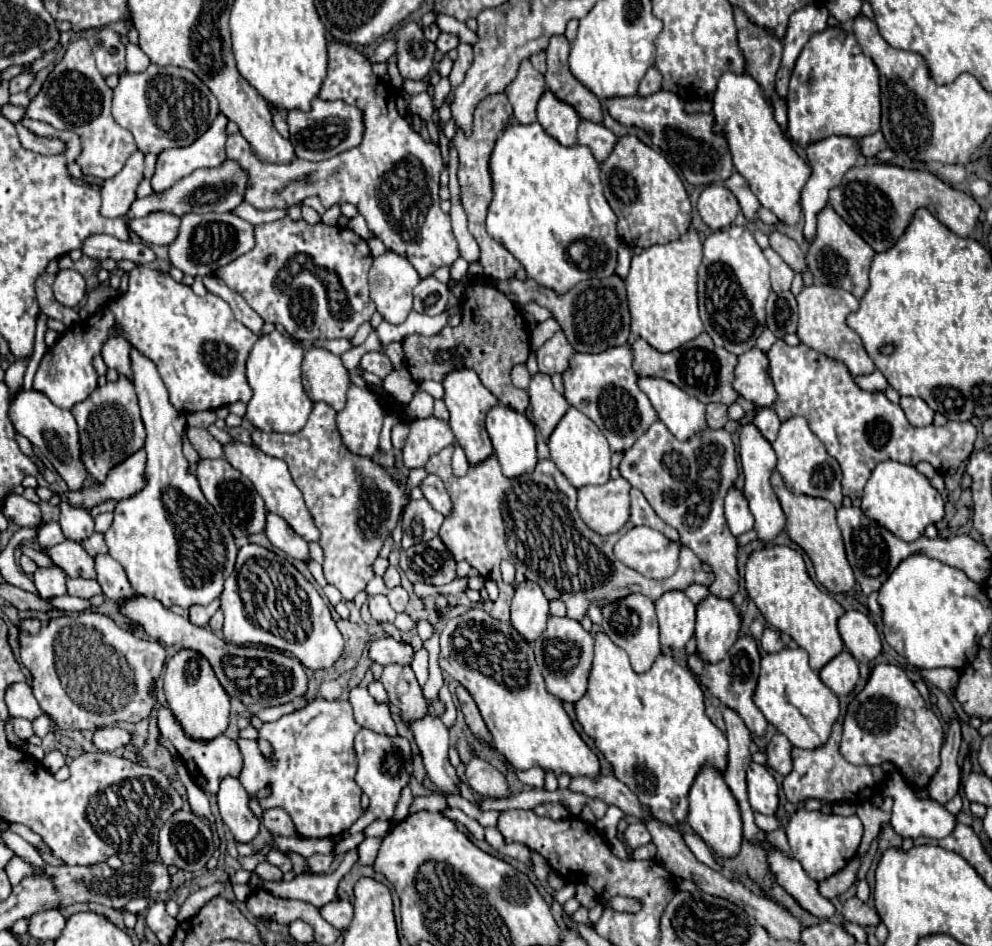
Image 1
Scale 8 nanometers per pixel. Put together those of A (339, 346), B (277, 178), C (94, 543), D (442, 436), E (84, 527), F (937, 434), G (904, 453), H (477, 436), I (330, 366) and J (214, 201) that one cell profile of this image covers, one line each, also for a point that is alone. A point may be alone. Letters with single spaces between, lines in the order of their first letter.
A
B
C
D
E
F G
H
I
J

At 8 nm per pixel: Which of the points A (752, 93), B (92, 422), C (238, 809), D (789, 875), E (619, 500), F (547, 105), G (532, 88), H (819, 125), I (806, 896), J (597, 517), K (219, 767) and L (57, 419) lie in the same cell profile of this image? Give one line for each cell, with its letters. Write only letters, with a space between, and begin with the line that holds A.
A
B
C
D I
E J
F
G
H
K
L

